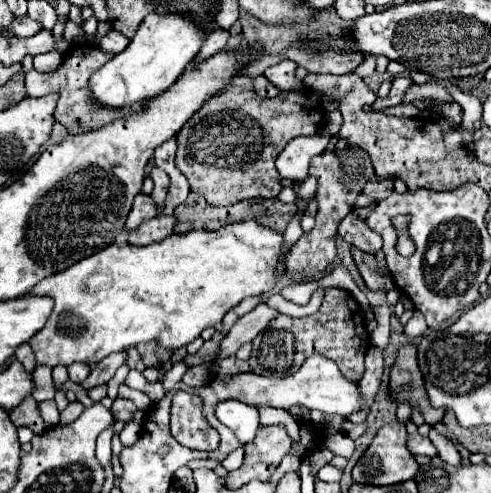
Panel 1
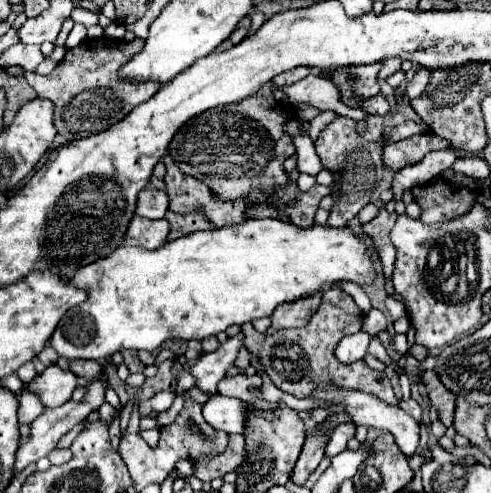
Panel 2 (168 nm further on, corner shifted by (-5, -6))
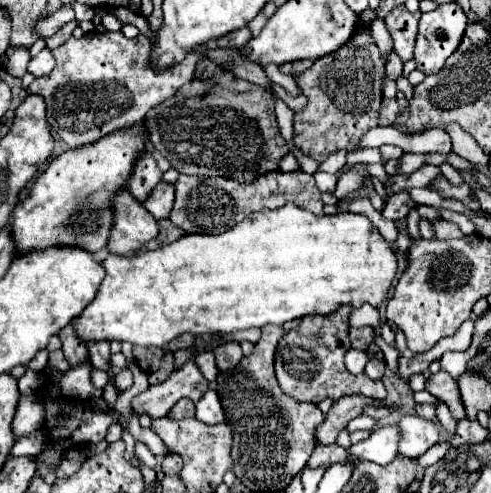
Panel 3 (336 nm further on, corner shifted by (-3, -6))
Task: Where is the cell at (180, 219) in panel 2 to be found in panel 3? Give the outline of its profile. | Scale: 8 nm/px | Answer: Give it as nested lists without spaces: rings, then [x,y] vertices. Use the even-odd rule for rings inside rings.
[[[160,219],[160,221],[158,221],[158,227],[160,227],[158,241],[160,241],[162,245],[172,243],[172,241],[176,241],[176,239],[182,235],[182,231],[180,231],[178,227],[174,227],[174,225],[170,223],[170,219]]]

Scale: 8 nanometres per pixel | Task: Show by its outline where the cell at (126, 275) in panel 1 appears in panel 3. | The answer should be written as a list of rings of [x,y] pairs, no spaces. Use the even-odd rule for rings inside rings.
[[[286,203],[280,209],[274,211],[260,211],[248,215],[242,223],[234,225],[232,229],[220,233],[220,235],[184,235],[176,243],[162,245],[156,251],[146,251],[134,257],[120,257],[120,255],[108,255],[108,259],[102,263],[106,269],[106,277],[100,285],[100,291],[96,299],[82,311],[80,317],[72,321],[76,333],[84,341],[130,341],[132,345],[156,345],[162,347],[176,339],[182,333],[192,333],[192,335],[206,335],[206,333],[232,333],[238,329],[250,329],[250,327],[264,327],[268,323],[282,325],[286,321],[302,319],[306,315],[330,315],[336,311],[340,305],[352,305],[352,307],[362,307],[364,303],[370,303],[372,307],[378,307],[390,291],[390,285],[396,277],[398,271],[398,259],[390,243],[380,235],[380,231],[370,223],[370,219],[362,213],[350,213],[350,211],[340,211],[336,215],[314,215],[310,211],[304,211],[296,207],[294,203]]]

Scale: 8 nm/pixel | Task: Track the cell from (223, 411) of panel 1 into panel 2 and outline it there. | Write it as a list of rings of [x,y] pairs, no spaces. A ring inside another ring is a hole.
[[[214,395],[204,403],[204,419],[220,431],[226,433],[238,433],[244,435],[246,423],[248,423],[248,411],[252,411],[252,403],[246,403],[242,399],[234,397],[224,397],[224,395]]]

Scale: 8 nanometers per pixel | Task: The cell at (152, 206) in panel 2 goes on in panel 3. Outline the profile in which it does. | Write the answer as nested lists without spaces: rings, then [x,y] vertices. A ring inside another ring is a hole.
[[[160,181],[156,185],[156,189],[152,191],[152,195],[146,199],[144,207],[156,217],[156,219],[164,219],[170,215],[174,205],[174,185]]]

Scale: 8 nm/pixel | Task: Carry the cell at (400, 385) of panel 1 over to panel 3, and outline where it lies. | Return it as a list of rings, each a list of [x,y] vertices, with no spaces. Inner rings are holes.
[[[446,371],[430,375],[426,381],[426,391],[432,393],[436,399],[444,401],[456,419],[466,417],[462,397],[460,397],[460,389],[458,389],[458,381],[452,379]]]

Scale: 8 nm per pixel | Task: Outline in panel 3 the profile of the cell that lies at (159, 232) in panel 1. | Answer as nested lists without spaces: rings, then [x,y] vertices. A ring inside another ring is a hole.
[[[128,191],[112,197],[112,235],[108,239],[108,251],[114,255],[130,255],[148,241],[156,239],[158,223],[148,215],[146,207],[138,203]]]

